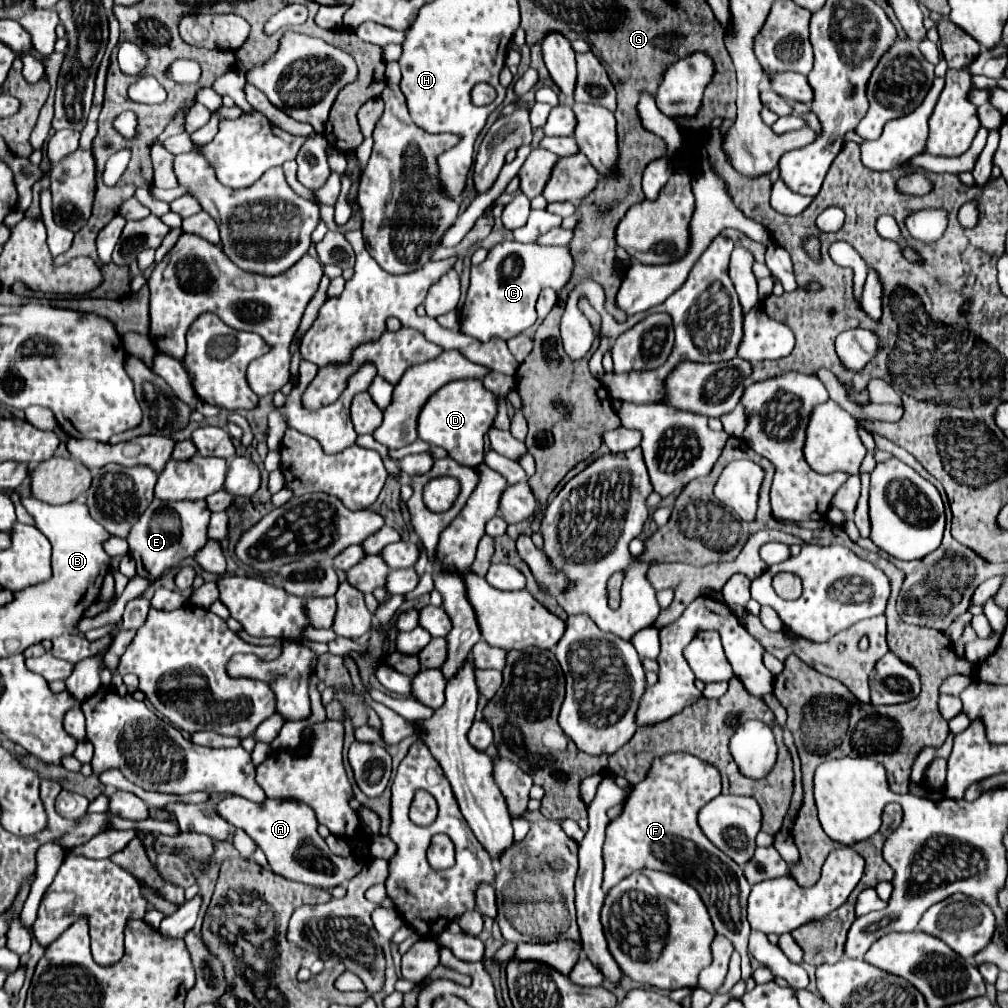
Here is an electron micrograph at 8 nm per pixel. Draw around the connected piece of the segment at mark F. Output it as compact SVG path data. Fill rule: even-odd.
M672 753L656 759L648 777L632 787L622 815L606 827L602 889L608 893L622 877L644 867L678 875L700 893L716 933L728 937L734 949L744 957L748 955L750 935L746 919L750 885L742 869L706 839L696 821L700 807L720 795L720 789L718 769L694 755Z

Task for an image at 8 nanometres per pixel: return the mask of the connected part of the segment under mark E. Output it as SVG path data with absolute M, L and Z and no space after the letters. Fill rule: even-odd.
M154 499L148 505L148 509L140 515L138 523L130 529L130 535L126 537L130 545L130 555L136 561L136 573L154 583L164 571L200 551L208 539L206 537L208 521L210 521L210 511L202 499L200 501ZM176 515L178 515L178 525L176 525Z

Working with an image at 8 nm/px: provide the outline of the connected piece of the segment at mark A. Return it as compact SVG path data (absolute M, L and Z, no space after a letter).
M226 795L216 805L216 811L230 825L242 827L260 845L270 869L290 881L326 887L330 891L336 885L346 885L354 875L358 875L364 865L364 861L360 861L356 855L340 857L328 849L326 841L316 831L318 821L314 817L314 811L310 811L310 807L304 803L266 799L262 805L256 805L244 797Z

